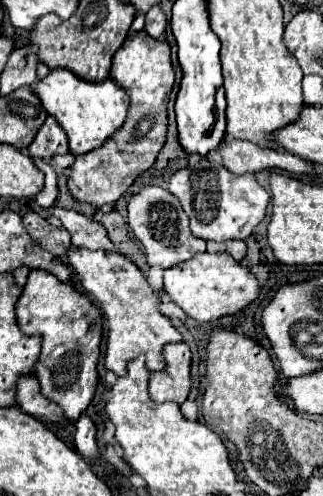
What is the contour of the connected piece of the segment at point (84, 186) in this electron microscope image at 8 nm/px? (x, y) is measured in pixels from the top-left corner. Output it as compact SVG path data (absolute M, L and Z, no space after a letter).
M145 31L131 33L113 57L111 79L131 95L127 121L103 147L87 155L77 155L69 175L71 195L97 207L115 203L133 185L133 181L155 163L157 153L165 143L167 97L175 83L171 49L167 41L153 39Z

